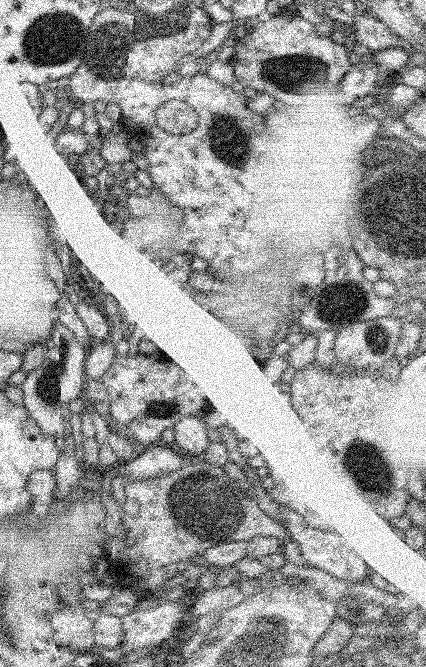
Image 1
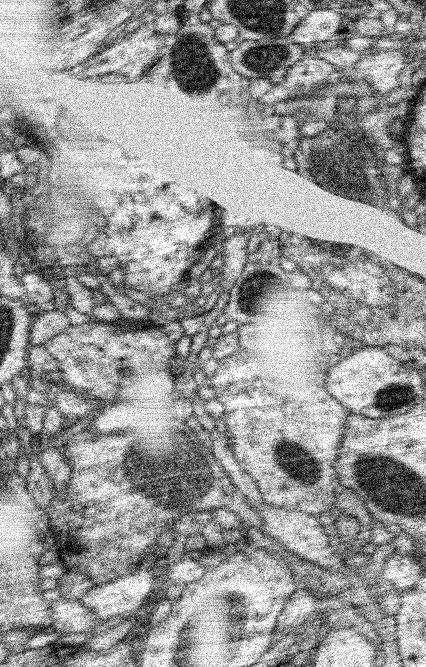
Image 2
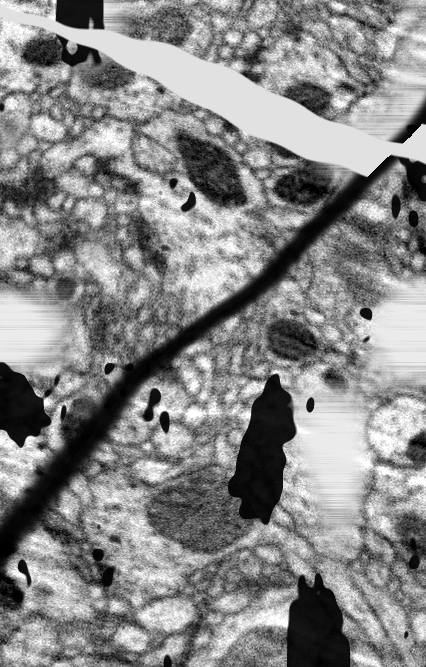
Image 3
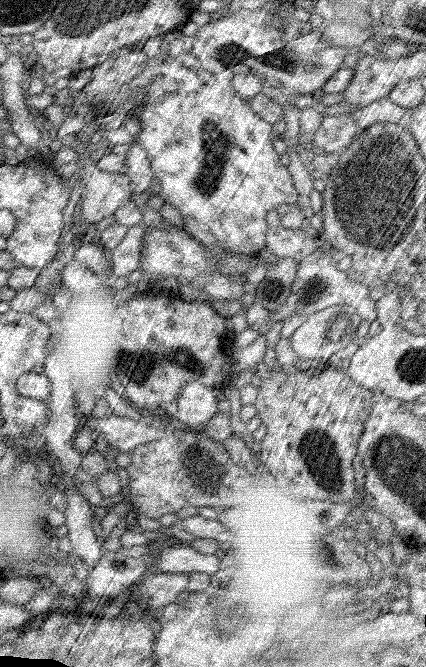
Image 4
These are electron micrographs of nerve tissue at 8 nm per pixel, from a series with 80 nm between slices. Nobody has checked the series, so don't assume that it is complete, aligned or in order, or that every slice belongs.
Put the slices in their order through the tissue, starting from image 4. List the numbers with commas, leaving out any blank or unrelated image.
4, 1, 2, 3

